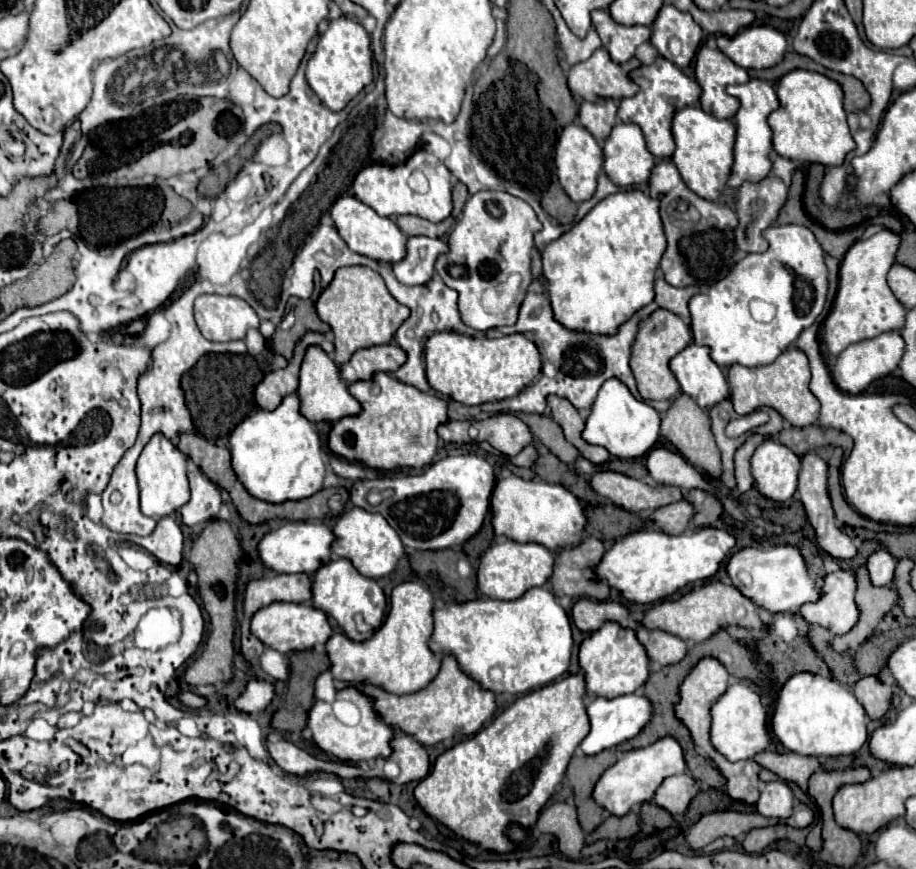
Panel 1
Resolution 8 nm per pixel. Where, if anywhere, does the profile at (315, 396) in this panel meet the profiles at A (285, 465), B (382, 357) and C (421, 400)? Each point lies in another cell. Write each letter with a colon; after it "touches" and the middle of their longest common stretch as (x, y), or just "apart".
A: touches (300, 410)
B: touches (342, 376)
C: touches (357, 400)

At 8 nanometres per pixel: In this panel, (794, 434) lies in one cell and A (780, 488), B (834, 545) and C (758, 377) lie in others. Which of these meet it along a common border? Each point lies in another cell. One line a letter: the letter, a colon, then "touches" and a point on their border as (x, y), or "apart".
A: touches (788, 447)
B: touches (809, 451)
C: touches (800, 427)

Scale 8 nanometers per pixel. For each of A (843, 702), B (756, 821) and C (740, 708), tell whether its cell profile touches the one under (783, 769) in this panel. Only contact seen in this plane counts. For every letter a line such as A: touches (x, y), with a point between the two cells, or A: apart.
A: touches (804, 754)
B: apart
C: touches (762, 751)

